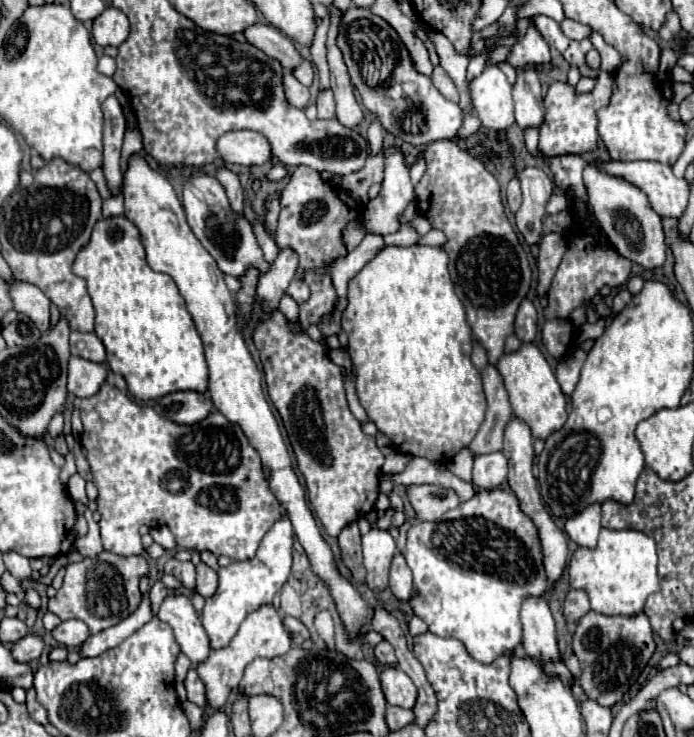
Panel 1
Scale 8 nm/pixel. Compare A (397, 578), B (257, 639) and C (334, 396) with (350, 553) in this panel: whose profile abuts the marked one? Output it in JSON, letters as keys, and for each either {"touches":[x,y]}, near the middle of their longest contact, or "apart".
{"A":"apart","B":"apart","C":{"touches":[346,525]}}

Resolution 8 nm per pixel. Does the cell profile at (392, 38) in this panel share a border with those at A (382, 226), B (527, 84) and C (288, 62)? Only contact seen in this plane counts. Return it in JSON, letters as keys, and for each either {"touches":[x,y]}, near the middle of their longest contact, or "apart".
{"A":{"touches":[394,135]},"B":"apart","C":"apart"}

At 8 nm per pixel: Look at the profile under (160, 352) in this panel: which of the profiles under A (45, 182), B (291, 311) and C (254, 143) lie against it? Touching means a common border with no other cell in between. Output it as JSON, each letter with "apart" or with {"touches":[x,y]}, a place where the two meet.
{"A":{"touches":[83,278]},"B":"apart","C":"apart"}

